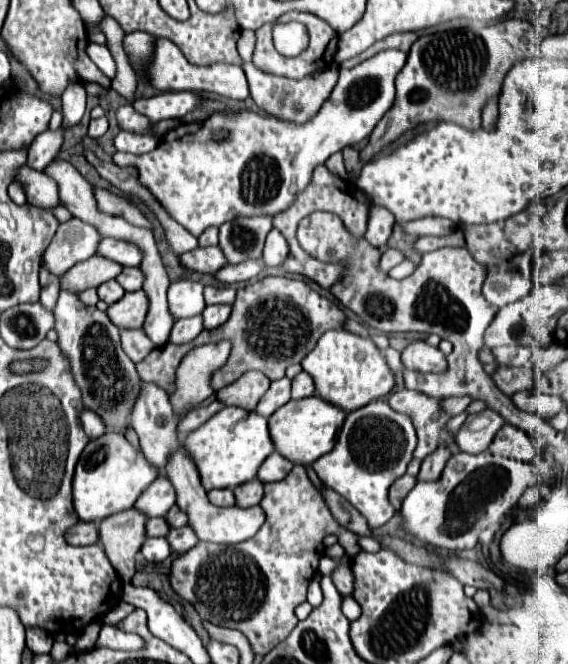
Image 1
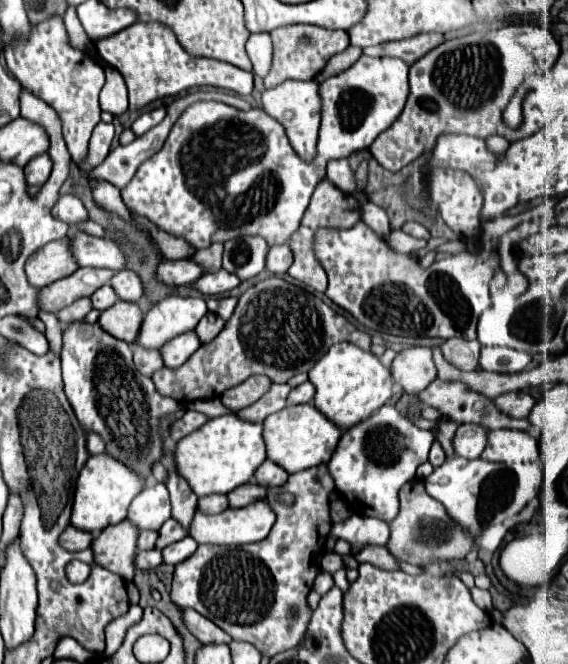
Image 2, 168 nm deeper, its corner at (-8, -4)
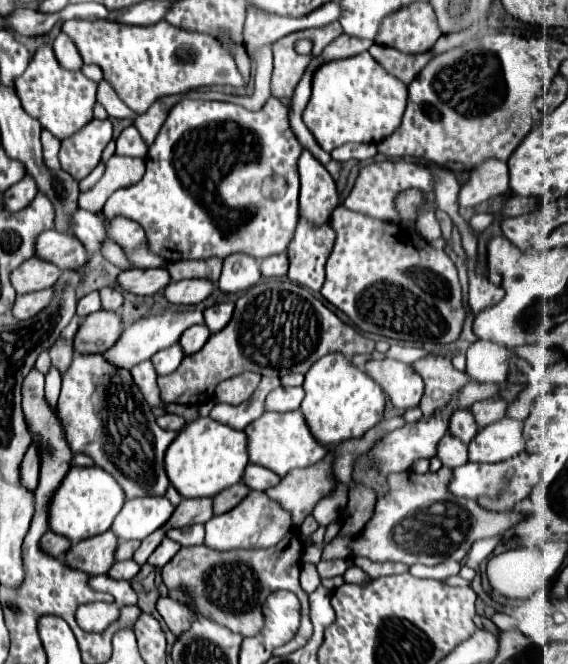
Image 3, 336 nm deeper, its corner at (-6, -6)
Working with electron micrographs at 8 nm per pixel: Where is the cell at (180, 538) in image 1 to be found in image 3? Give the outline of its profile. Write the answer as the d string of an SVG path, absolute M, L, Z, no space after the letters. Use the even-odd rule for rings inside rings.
M164 538L164 540L160 542L160 546L154 550L154 554L150 554L148 564L156 566L156 568L162 568L162 566L178 552L178 548L180 548L178 542L174 542L174 540L170 540L170 538Z

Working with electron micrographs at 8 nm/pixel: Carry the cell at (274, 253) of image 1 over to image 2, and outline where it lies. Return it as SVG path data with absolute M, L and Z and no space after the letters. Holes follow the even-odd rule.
M288 244L272 246L266 256L266 268L272 274L284 274L292 266L292 250Z

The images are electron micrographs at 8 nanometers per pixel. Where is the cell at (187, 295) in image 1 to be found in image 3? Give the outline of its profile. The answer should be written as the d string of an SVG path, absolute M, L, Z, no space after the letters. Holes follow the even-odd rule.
M194 310L194 312L164 312L164 314L158 314L158 316L150 316L150 318L144 318L144 320L138 320L136 324L132 324L130 328L126 328L118 342L106 350L106 360L112 362L112 366L118 366L118 368L124 368L124 370L130 370L132 366L144 362L144 360L150 360L158 350L164 350L172 344L178 342L180 334L190 328L190 326L196 326L196 324L204 324L204 316L202 312Z

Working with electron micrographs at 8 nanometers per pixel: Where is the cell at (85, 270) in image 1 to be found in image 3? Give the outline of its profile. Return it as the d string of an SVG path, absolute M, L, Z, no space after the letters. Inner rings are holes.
M46 288L46 290L38 290L38 292L30 292L30 294L22 294L14 300L12 306L12 316L16 320L28 320L34 314L38 314L42 308L46 308L52 300L54 290Z

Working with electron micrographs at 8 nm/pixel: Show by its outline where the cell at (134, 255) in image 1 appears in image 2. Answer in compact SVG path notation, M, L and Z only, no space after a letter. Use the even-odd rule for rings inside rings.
M84 232L72 234L72 252L78 266L122 270L128 264L128 256L110 238L96 238Z

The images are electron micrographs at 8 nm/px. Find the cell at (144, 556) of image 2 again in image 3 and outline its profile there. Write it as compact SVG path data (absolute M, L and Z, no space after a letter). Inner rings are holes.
M124 560L124 562L114 562L114 566L110 568L110 578L114 580L132 580L138 574L140 566L132 560Z

